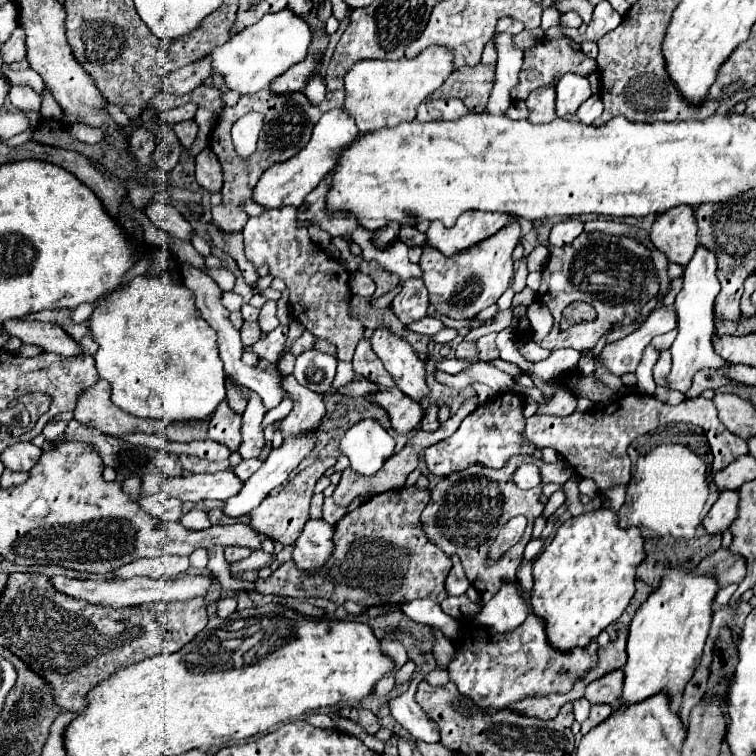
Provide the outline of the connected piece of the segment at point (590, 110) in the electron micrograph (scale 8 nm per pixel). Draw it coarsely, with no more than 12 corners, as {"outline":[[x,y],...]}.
{"outline":[[592,95],[576,115],[582,123],[594,123],[604,111],[602,97]]}

